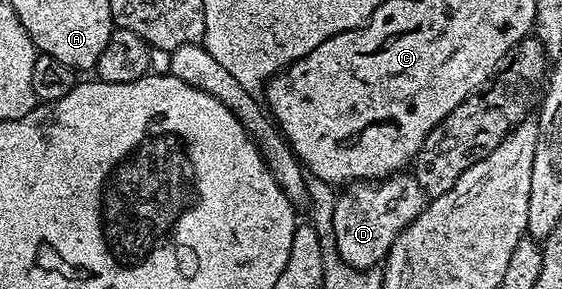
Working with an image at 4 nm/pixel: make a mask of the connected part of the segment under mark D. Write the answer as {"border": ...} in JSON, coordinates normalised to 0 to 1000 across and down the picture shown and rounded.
{"border":[[[714,592],[674,626],[621,637],[610,664],[594,716],[600,862],[607,893],[633,931],[667,934],[689,893],[705,817],[754,727],[754,654],[738,606]]]}

